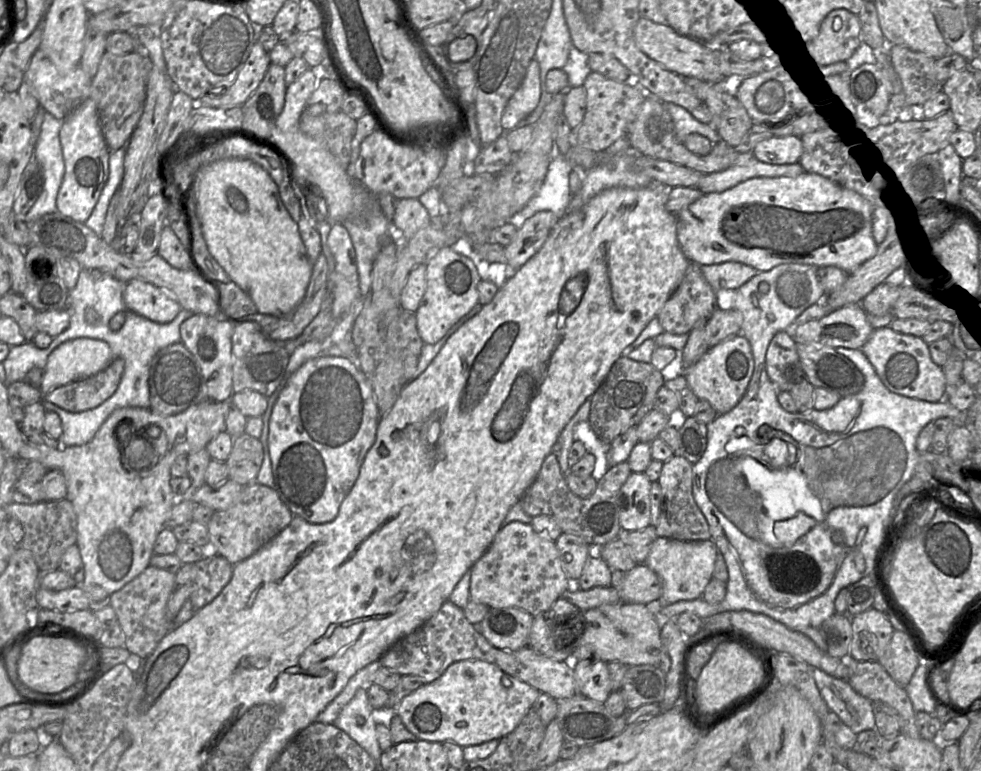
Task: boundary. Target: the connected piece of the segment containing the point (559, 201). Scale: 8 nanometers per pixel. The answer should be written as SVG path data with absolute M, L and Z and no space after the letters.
M555 155L539 192L508 223L519 224L538 211L549 211L562 218L568 213L572 198L569 184L572 170L573 166L565 156Z

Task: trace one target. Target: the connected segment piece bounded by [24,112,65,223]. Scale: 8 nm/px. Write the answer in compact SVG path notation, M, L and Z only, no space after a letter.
M48 112L44 114L41 132L34 146L34 158L42 169L44 183L38 199L24 218L26 223L57 211L56 198L65 171L59 139L62 121Z

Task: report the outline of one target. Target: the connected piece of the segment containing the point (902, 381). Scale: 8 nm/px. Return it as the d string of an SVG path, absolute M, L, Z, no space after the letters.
M890 326L874 329L861 348L877 375L893 393L931 403L940 402L945 393L945 375L930 356L929 344L921 337L895 332Z

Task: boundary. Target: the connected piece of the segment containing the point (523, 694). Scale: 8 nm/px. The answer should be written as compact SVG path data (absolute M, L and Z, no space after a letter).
M461 660L451 664L434 682L423 684L406 696L393 713L400 716L405 727L419 740L454 742L461 747L467 747L502 739L514 731L540 694L539 690L506 674L496 664L483 660Z

